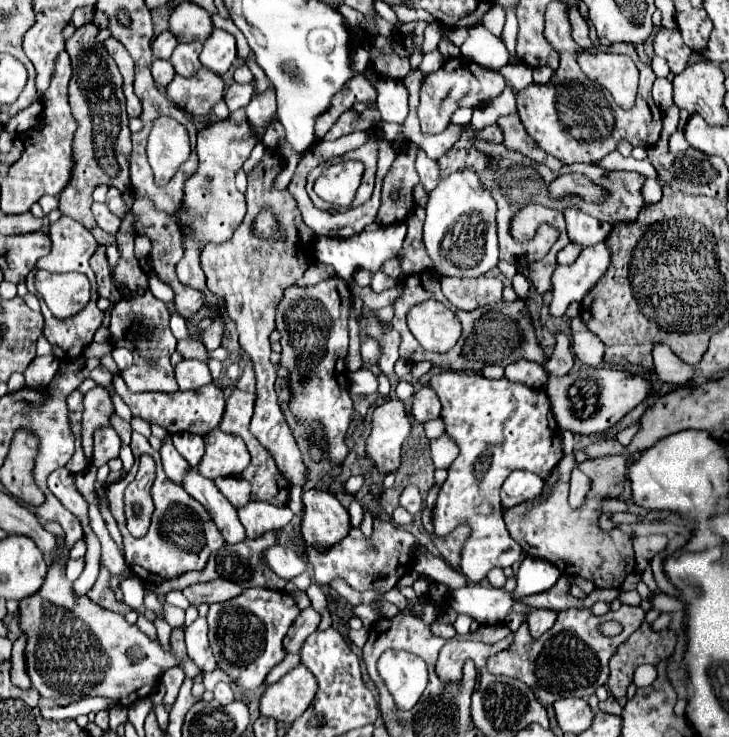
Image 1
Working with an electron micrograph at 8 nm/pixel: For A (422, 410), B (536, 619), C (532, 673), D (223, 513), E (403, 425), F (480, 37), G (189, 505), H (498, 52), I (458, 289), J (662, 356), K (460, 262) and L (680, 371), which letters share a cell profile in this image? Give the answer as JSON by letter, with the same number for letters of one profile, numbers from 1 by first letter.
{"A":1,"B":2,"C":3,"D":4,"E":5,"F":6,"G":7,"H":6,"I":8,"J":9,"K":10,"L":9}

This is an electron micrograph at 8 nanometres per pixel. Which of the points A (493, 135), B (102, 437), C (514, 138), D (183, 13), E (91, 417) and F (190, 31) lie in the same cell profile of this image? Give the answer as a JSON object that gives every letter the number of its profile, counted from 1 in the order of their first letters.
{"A":1,"B":2,"C":3,"D":4,"E":5,"F":4}

